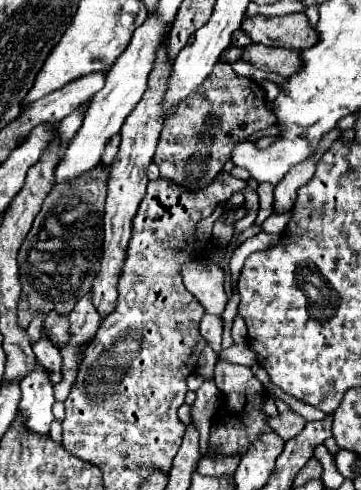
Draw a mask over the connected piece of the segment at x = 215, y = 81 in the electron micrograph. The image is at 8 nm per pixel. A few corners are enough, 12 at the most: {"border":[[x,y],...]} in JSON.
{"border":[[217,62],[165,118],[161,178],[209,186],[273,124],[261,84]]}

